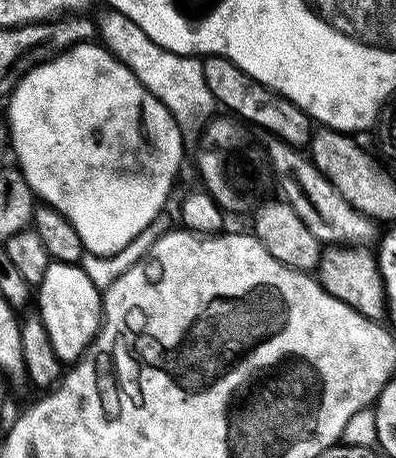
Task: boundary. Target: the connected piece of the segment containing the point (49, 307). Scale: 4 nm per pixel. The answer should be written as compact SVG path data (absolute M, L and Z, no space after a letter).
M62 261L48 263L44 277L36 287L36 309L55 355L63 364L75 364L97 336L102 322L101 294L79 264L64 264Z

